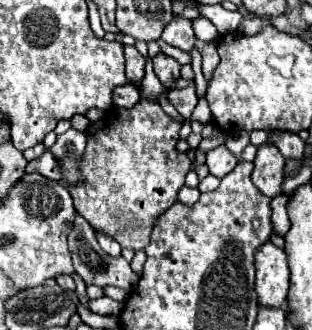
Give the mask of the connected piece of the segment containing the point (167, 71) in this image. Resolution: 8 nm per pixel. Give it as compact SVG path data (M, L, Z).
M166 54L154 56L154 58L152 58L152 64L154 64L154 72L158 74L160 82L162 82L166 88L170 88L172 82L180 76L180 64L178 64L174 58L166 56Z

